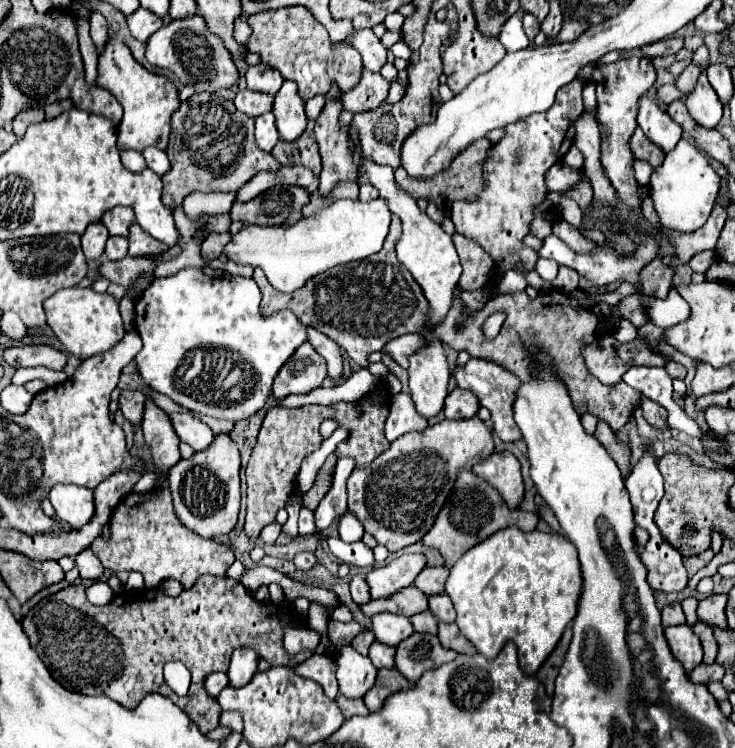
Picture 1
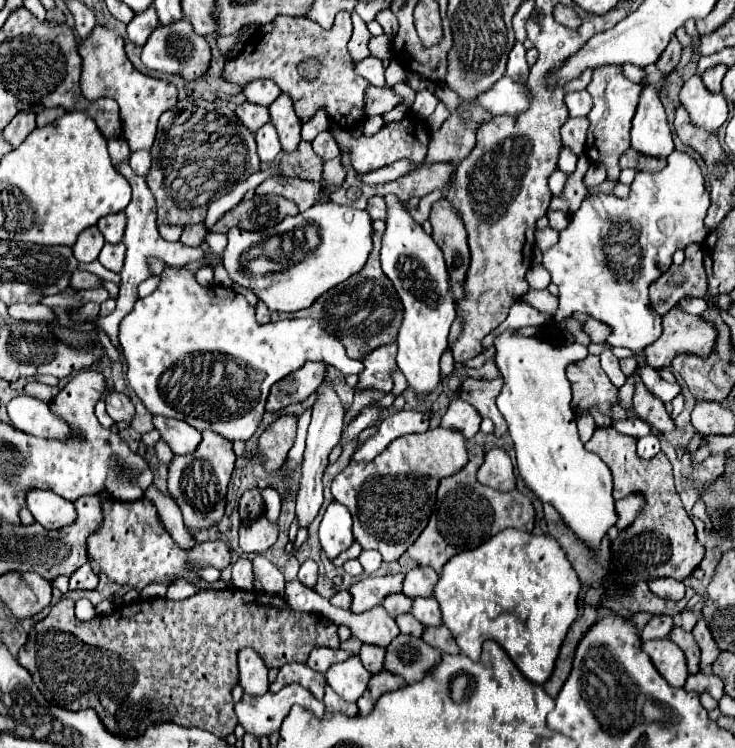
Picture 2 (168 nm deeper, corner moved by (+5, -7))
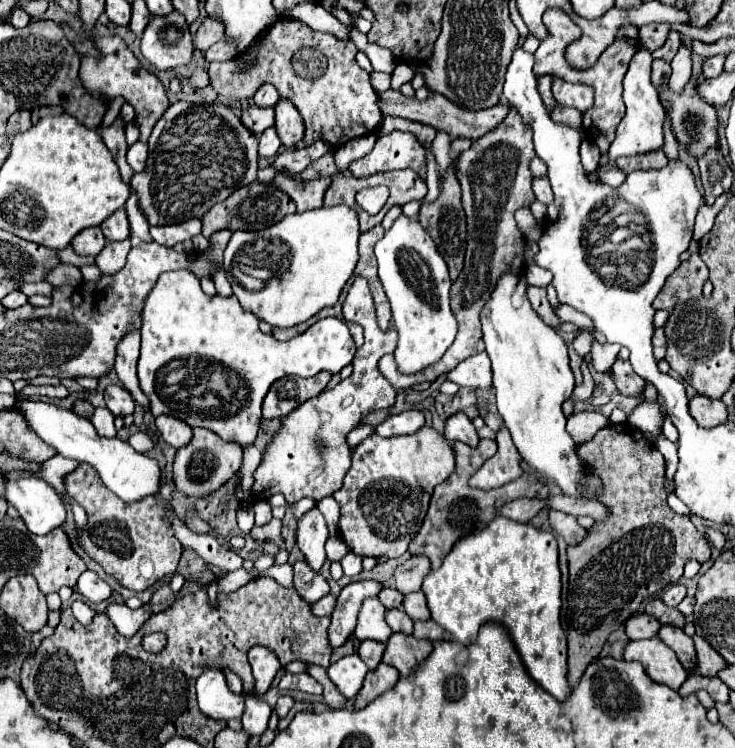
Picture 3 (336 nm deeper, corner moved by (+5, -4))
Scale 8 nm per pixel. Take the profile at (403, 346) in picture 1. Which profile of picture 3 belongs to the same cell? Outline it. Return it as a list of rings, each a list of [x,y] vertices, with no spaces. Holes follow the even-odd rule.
[[[357,276],[349,288],[349,294],[343,304],[343,318],[355,322],[365,330],[365,344],[357,348],[353,358],[353,374],[347,380],[341,380],[335,388],[325,390],[323,394],[307,400],[303,406],[295,408],[289,416],[281,420],[279,432],[267,444],[259,468],[253,472],[251,490],[241,490],[239,482],[233,492],[237,502],[257,502],[267,500],[269,496],[281,492],[287,504],[297,502],[303,496],[321,500],[331,496],[343,486],[343,478],[351,468],[351,446],[347,444],[347,434],[359,426],[361,418],[369,412],[391,408],[395,404],[395,388],[383,378],[377,368],[377,362],[385,354],[393,354],[397,348],[397,330],[381,330],[377,326],[373,296],[369,284],[363,276]]]

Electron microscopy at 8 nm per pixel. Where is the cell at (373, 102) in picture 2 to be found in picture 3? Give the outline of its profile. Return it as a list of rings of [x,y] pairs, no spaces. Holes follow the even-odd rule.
[[[387,90],[387,92],[379,94],[379,108],[383,110],[385,116],[389,114],[389,116],[399,116],[399,118],[405,118],[405,120],[421,122],[421,124],[433,126],[435,130],[447,132],[451,138],[469,138],[469,140],[479,140],[483,134],[495,130],[505,120],[505,116],[509,114],[509,106],[503,106],[503,104],[497,104],[493,108],[479,110],[479,112],[469,112],[469,110],[455,106],[453,102],[447,102],[439,94],[429,94],[427,100],[417,100],[415,96],[407,98],[397,90]]]

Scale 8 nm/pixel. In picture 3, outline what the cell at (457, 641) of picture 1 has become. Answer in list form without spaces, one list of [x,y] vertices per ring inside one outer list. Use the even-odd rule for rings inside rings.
[[[423,620],[423,622],[415,622],[415,632],[413,632],[415,638],[427,638],[431,642],[437,642],[437,640],[443,640],[447,634],[445,630],[433,622],[433,620]]]

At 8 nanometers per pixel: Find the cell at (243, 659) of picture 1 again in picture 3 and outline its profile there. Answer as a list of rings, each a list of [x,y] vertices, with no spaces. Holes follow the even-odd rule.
[[[253,646],[247,656],[249,656],[249,664],[253,668],[253,676],[255,676],[255,692],[265,694],[267,688],[271,686],[273,678],[277,676],[277,672],[281,670],[281,662],[265,646]]]

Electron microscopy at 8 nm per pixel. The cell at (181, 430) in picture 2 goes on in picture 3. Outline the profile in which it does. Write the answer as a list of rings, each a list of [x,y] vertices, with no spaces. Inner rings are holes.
[[[159,416],[155,420],[157,424],[157,430],[159,434],[163,436],[163,440],[173,446],[173,448],[183,448],[187,446],[187,442],[191,442],[193,438],[193,432],[191,428],[185,424],[185,422],[179,422],[177,418],[171,418],[171,416]]]

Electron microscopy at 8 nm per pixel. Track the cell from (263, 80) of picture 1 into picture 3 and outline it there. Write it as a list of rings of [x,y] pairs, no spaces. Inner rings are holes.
[[[265,84],[257,94],[255,94],[255,104],[257,106],[275,106],[277,104],[277,100],[279,100],[279,92],[275,90],[275,86],[271,86],[271,84]]]

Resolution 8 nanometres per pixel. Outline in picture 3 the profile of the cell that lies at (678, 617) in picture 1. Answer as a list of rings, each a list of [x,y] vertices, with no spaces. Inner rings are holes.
[[[635,614],[625,622],[625,634],[629,640],[643,640],[653,638],[659,632],[661,622],[651,618],[649,614]]]

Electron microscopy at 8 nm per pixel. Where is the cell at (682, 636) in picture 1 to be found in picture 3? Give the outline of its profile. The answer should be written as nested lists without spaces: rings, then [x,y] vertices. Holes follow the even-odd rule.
[[[659,638],[629,642],[623,650],[623,660],[641,662],[653,682],[665,684],[673,690],[679,690],[687,678],[687,672],[675,658],[675,652],[671,652],[671,648]]]

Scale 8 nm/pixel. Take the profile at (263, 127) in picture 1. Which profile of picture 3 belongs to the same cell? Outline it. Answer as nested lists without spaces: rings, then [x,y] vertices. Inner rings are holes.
[[[273,128],[265,130],[261,136],[259,136],[259,156],[261,158],[275,158],[281,150],[281,142],[279,142],[279,136]]]

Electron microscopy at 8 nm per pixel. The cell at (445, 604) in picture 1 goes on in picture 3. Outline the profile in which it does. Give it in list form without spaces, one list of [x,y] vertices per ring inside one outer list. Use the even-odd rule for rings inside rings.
[[[413,592],[413,594],[407,594],[405,600],[403,600],[403,610],[409,614],[409,618],[413,620],[427,620],[431,618],[431,612],[427,608],[427,602],[425,602],[425,594],[423,592]]]

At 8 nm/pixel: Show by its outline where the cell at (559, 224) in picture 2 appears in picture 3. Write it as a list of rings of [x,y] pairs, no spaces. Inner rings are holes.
[[[541,176],[541,178],[535,178],[533,180],[533,192],[535,192],[535,198],[543,204],[549,204],[551,198],[553,198],[553,190],[551,190],[551,184],[547,180],[547,176]]]

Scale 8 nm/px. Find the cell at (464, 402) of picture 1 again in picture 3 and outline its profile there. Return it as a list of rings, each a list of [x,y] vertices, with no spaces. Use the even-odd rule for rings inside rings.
[[[457,412],[453,414],[447,424],[445,424],[445,438],[449,442],[455,442],[455,440],[461,440],[465,444],[469,444],[471,448],[477,448],[479,444],[479,436],[477,436],[477,430],[473,426],[473,422],[463,414],[463,412]]]

